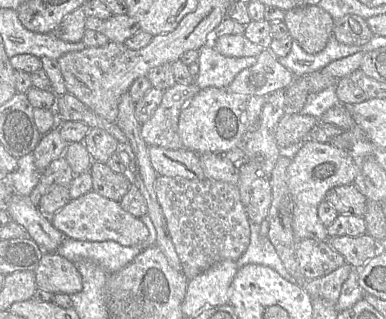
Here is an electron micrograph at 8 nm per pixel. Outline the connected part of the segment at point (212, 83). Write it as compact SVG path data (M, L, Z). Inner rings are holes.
M206 44L199 49L199 73L193 83L200 89L227 89L239 72L253 66L256 61L257 58L253 56L237 58L221 55L212 44Z

